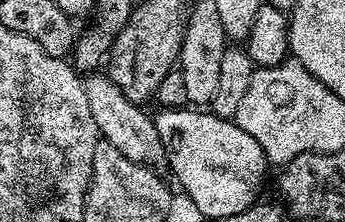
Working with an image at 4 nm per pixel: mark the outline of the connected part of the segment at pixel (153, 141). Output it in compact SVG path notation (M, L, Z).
M105 73L85 75L84 92L88 92L88 104L92 108L92 120L98 125L98 133L112 144L112 148L120 148L120 152L133 162L158 164L154 162L161 163L165 159L166 153L160 144L160 132L156 132L153 117L149 113L146 115L139 103L128 100Z

